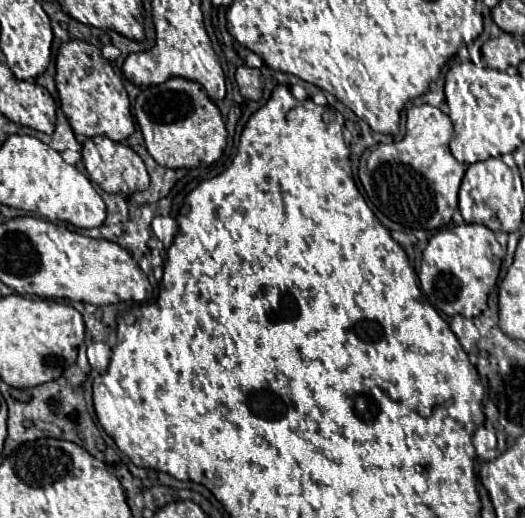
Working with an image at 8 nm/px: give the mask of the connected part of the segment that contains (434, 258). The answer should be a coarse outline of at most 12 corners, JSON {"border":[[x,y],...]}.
{"border":[[449,225],[419,283],[445,315],[487,307],[506,253],[485,225]]}

